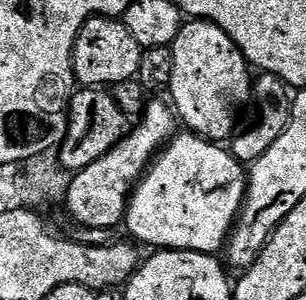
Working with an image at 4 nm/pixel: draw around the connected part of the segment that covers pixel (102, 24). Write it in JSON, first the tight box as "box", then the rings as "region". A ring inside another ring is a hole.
{"box":[71,16,143,89],"region":[[[95,16],[87,20],[85,26],[77,34],[75,48],[71,52],[71,70],[75,73],[76,81],[83,88],[106,89],[123,83],[126,80],[134,80],[138,77],[143,47],[129,34],[129,30],[123,25],[122,19],[109,16]]]}

